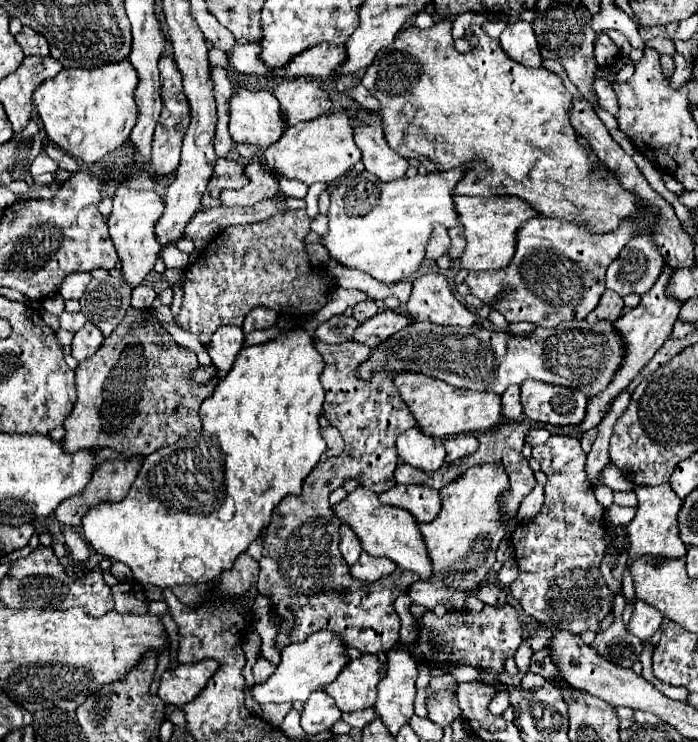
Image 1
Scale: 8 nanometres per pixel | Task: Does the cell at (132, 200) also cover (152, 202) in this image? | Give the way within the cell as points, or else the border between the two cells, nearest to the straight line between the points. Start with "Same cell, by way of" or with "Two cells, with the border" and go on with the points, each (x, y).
Same cell, by way of (143, 208)

